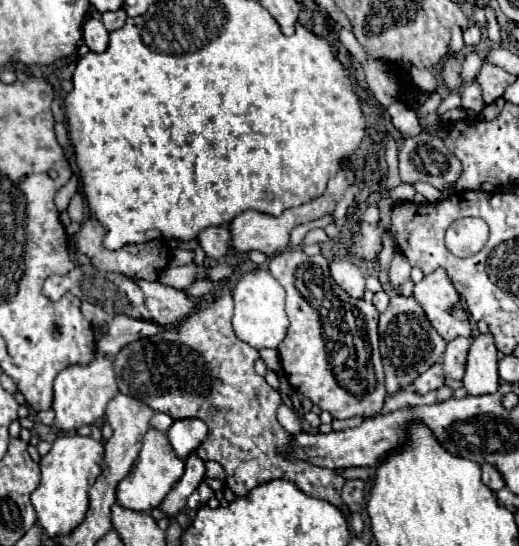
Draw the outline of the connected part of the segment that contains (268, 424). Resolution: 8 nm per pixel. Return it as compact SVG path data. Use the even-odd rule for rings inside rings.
M224 285L218 297L184 317L176 327L122 347L114 357L118 391L172 419L202 419L208 425L208 437L196 449L196 455L224 467L226 485L234 495L244 497L262 483L288 479L306 495L324 499L348 515L348 507L340 499L344 477L338 471L310 463L290 463L278 455L278 443L290 439L276 421L276 409L282 405L280 393L254 371L258 351L236 339L230 331L230 315L232 295Z

